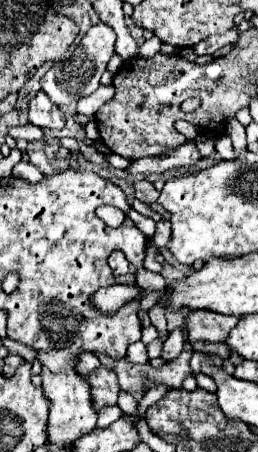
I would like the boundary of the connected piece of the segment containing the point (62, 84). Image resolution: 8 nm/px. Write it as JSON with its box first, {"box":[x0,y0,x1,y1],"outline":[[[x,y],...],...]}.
{"box":[40,24,116,106],"outline":[[[106,24],[92,26],[88,34],[80,40],[76,50],[64,60],[54,62],[54,66],[40,78],[42,90],[58,106],[68,106],[72,102],[78,102],[78,98],[82,96],[90,96],[100,86],[100,76],[114,54],[114,42],[116,42],[116,34],[112,32],[112,28],[108,28]]]}

